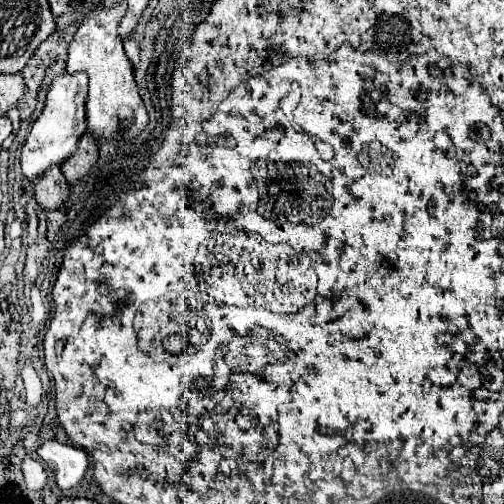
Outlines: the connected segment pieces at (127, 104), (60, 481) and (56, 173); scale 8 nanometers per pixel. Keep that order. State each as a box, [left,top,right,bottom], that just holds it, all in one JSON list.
[[67,3,147,137],[37,441,89,489],[33,165,69,209]]

